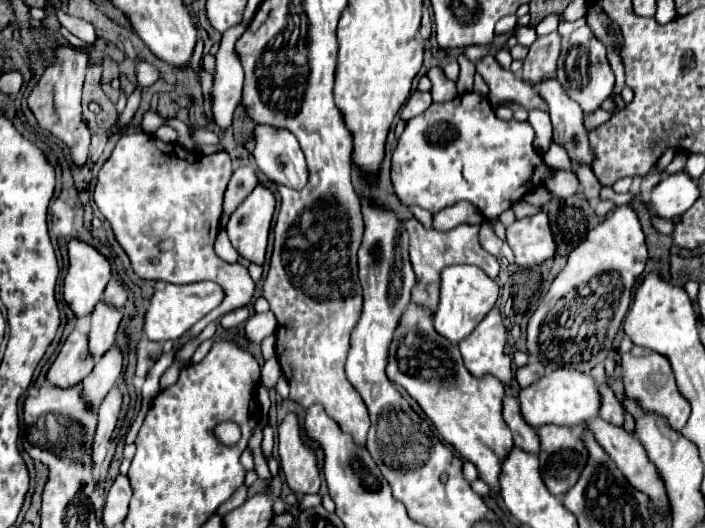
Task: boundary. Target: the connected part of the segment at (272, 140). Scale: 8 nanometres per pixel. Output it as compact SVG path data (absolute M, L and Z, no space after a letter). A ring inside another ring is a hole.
M258 125L254 129L254 159L260 171L276 183L290 189L302 189L308 183L308 167L298 141L286 129Z

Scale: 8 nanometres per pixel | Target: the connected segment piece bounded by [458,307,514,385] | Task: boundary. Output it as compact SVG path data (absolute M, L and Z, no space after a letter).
M494 307L486 315L482 325L478 325L478 329L474 329L474 333L458 347L466 369L474 377L494 375L504 385L512 385L514 363L512 357L504 353L504 345L506 345L506 327L502 325L502 317Z

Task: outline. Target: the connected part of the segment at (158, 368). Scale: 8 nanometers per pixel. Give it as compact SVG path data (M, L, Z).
M170 353L162 355L162 357L156 361L156 365L150 369L150 373L148 373L148 377L146 377L144 385L142 385L142 395L144 395L144 397L152 397L152 395L156 395L156 393L160 391L158 379L160 379L160 375L166 371L166 367L168 367L170 363L172 363L172 355L170 355Z

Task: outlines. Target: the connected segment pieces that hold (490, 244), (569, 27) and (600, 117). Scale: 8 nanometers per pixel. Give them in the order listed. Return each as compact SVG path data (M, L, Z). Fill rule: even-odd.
M482 223L480 225L480 245L492 253L492 255L500 255L500 249L502 249L502 241L496 237L494 229L490 223Z
M582 17L582 19L578 19L578 21L574 21L572 23L562 21L562 19L561 19L560 23L558 25L558 32L562 38L568 38L573 31L575 31L577 28L585 26L585 25L586 25L586 19L584 19L584 17Z
M598 109L598 111L594 111L594 113L586 113L586 127L588 127L588 129L594 129L594 127L606 123L608 119L610 119L610 117L608 117L608 111L604 111L604 109Z

